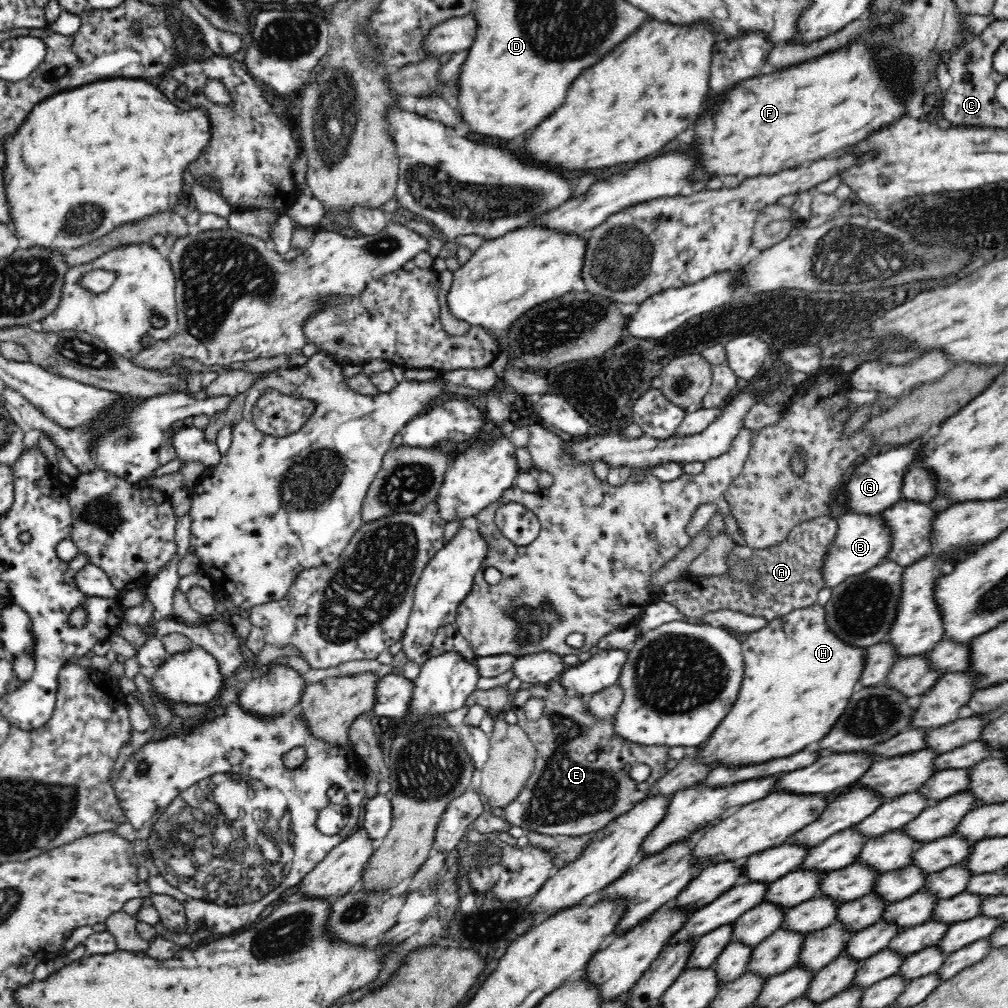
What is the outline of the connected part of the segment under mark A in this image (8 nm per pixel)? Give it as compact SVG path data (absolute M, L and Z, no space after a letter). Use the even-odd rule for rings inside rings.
M822 516L814 521L800 522L792 528L787 538L776 546L758 550L748 545L735 544L725 556L727 569L719 575L694 573L686 567L676 578L661 586L659 598L671 604L683 616L682 621L688 623L704 622L706 614L730 610L741 612L746 616L764 618L770 621L783 617L793 610L814 604L818 600L818 592L826 587L824 581L824 562L826 556L836 542L838 532L837 518ZM740 562L749 564L755 581L748 585L746 581L732 577L732 566Z

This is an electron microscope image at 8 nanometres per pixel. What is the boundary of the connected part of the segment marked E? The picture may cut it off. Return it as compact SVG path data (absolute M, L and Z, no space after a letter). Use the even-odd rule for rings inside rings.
M560 678L548 685L524 685L513 692L507 710L512 710L518 716L517 726L524 729L528 738L533 742L537 751L534 772L518 798L503 809L508 822L524 830L535 831L546 836L566 838L568 836L586 836L604 829L610 822L628 812L635 802L643 799L650 793L650 788L668 771L670 750L666 744L662 746L644 746L629 744L626 737L616 733L613 718L599 718L587 709L587 698L563 686ZM530 696L544 698L546 710L544 716L538 721L526 719L524 704ZM638 762L646 762L652 766L652 778L644 784L634 784L628 778L630 767Z

